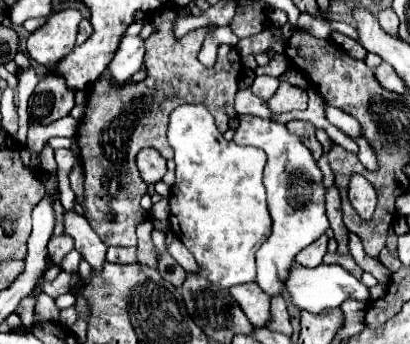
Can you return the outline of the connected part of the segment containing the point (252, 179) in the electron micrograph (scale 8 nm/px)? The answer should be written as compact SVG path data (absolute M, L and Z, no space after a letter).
M182 104L170 114L168 144L174 150L176 182L170 188L170 230L182 240L182 244L194 254L202 268L202 276L214 286L232 288L256 280L254 254L262 242L270 236L272 218L266 208L266 192L262 184L262 170L266 154L260 148L238 146L224 140L216 130L214 118L202 104Z

